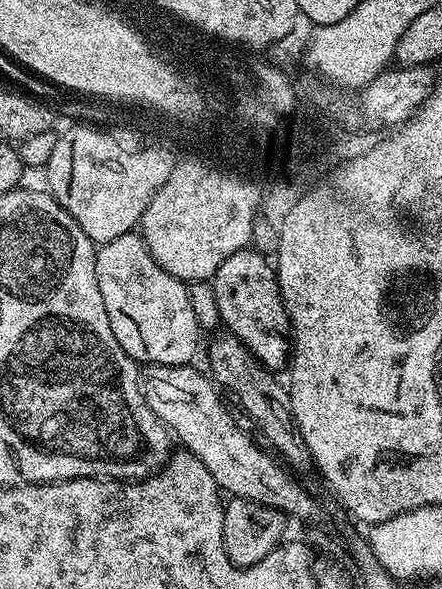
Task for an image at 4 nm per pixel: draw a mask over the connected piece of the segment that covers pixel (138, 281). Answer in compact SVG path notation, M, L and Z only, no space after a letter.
M137 232L125 233L124 235L120 235L120 239L112 239L106 245L97 246L96 283L100 283L100 295L104 299L104 311L108 311L108 323L112 323L112 335L116 335L116 343L120 343L120 347L124 347L124 351L132 360L136 363L141 363L143 366L189 365L195 360L193 357L198 353L198 336L200 336L200 330L196 314L192 312L192 299L190 298L190 290L187 282L168 275L168 271L164 271L164 267L160 267L160 263L156 263L156 259L152 259L152 255L148 251L144 239Z

